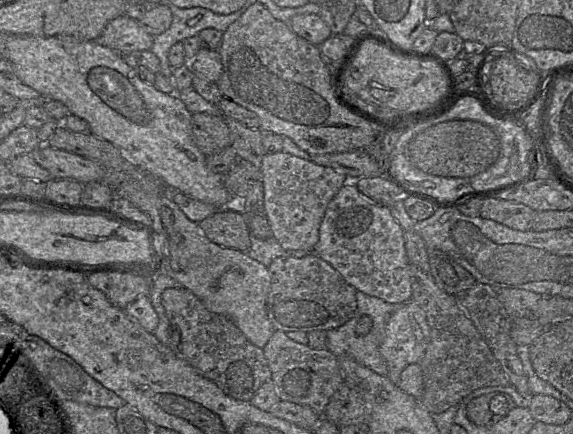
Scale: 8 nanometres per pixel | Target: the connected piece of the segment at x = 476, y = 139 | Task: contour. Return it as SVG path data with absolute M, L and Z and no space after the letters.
M452 120L419 133L408 146L408 159L425 173L471 178L491 166L500 153L500 141L487 125L472 120Z

